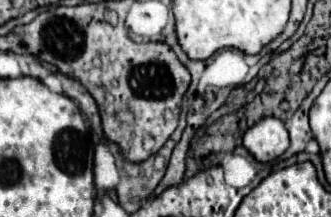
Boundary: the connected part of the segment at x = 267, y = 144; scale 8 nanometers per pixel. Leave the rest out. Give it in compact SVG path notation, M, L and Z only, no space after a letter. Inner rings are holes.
M262 118L244 134L244 146L258 162L272 162L286 152L290 138L282 120Z

